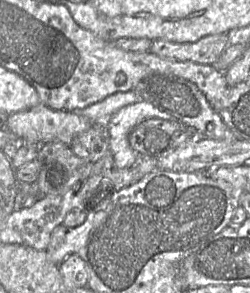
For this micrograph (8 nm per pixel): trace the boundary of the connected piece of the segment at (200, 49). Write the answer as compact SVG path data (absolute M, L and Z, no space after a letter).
M228 34L202 37L196 42L176 43L164 39L152 40L149 51L159 57L211 65L228 45Z

